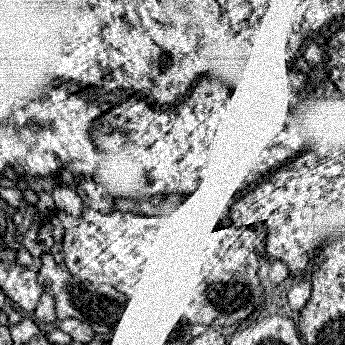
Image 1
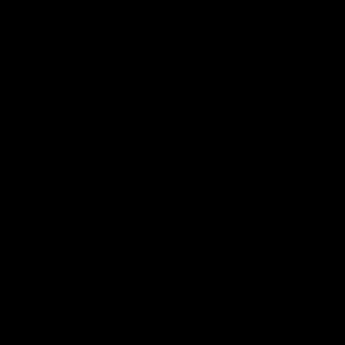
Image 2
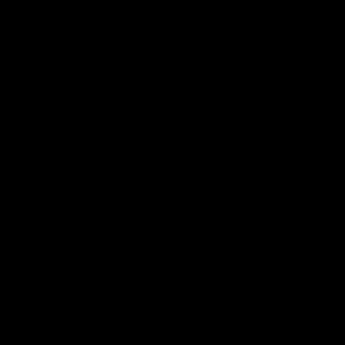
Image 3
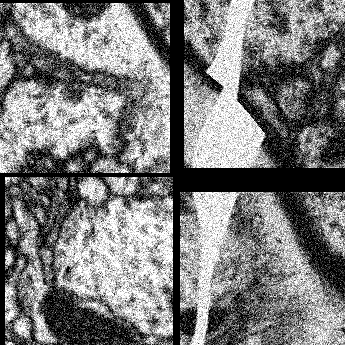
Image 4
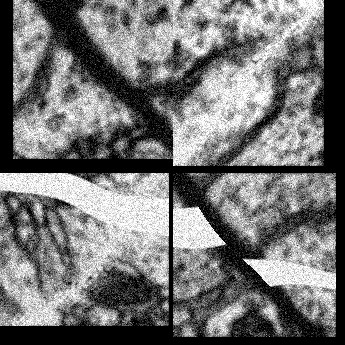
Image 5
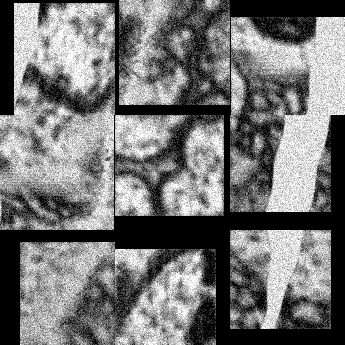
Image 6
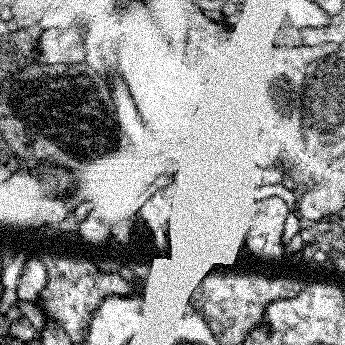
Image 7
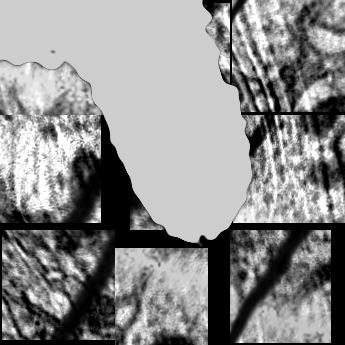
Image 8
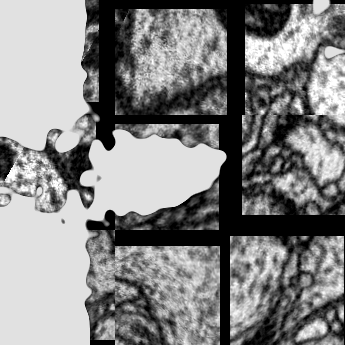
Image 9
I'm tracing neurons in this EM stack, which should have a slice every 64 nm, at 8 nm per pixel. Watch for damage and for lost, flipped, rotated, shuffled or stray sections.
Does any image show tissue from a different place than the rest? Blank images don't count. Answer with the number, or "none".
7

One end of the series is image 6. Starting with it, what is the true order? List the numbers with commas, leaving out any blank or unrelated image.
6, 9, 8, 5, 4, 1

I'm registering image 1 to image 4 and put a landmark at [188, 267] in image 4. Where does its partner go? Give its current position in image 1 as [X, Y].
[215, 249]

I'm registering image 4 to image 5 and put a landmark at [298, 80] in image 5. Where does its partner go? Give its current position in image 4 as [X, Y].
[306, 134]

